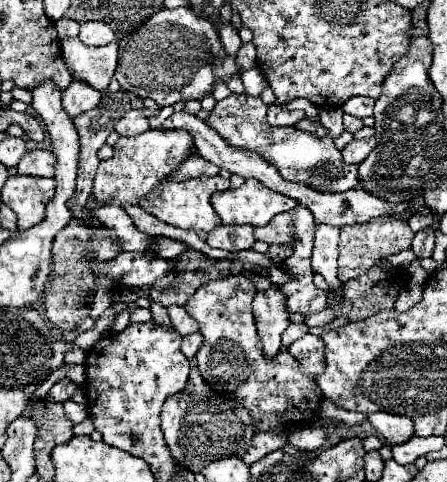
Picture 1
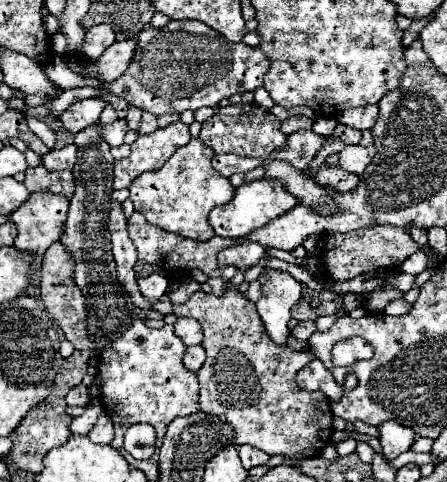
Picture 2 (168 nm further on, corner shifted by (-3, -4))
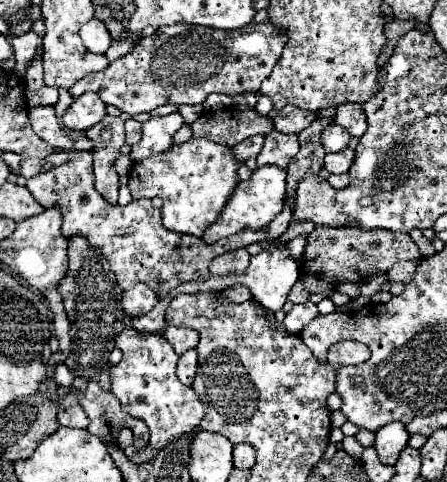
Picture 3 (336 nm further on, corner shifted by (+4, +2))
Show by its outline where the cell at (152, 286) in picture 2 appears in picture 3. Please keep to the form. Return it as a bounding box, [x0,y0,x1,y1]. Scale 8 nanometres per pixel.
[121,284,159,316]

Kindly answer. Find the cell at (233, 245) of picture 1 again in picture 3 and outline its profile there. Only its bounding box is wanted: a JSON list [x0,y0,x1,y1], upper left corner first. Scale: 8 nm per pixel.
[209,248,249,276]

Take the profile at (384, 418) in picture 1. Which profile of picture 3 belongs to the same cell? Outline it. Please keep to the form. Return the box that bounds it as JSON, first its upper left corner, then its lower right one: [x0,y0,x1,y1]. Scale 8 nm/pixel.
[375,422,409,466]

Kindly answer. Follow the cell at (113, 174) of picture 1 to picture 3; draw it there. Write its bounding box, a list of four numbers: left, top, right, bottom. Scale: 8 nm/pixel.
[131,112,183,162]

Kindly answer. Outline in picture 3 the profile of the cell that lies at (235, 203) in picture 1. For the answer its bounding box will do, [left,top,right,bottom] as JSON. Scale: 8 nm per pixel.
[203,166,287,244]

